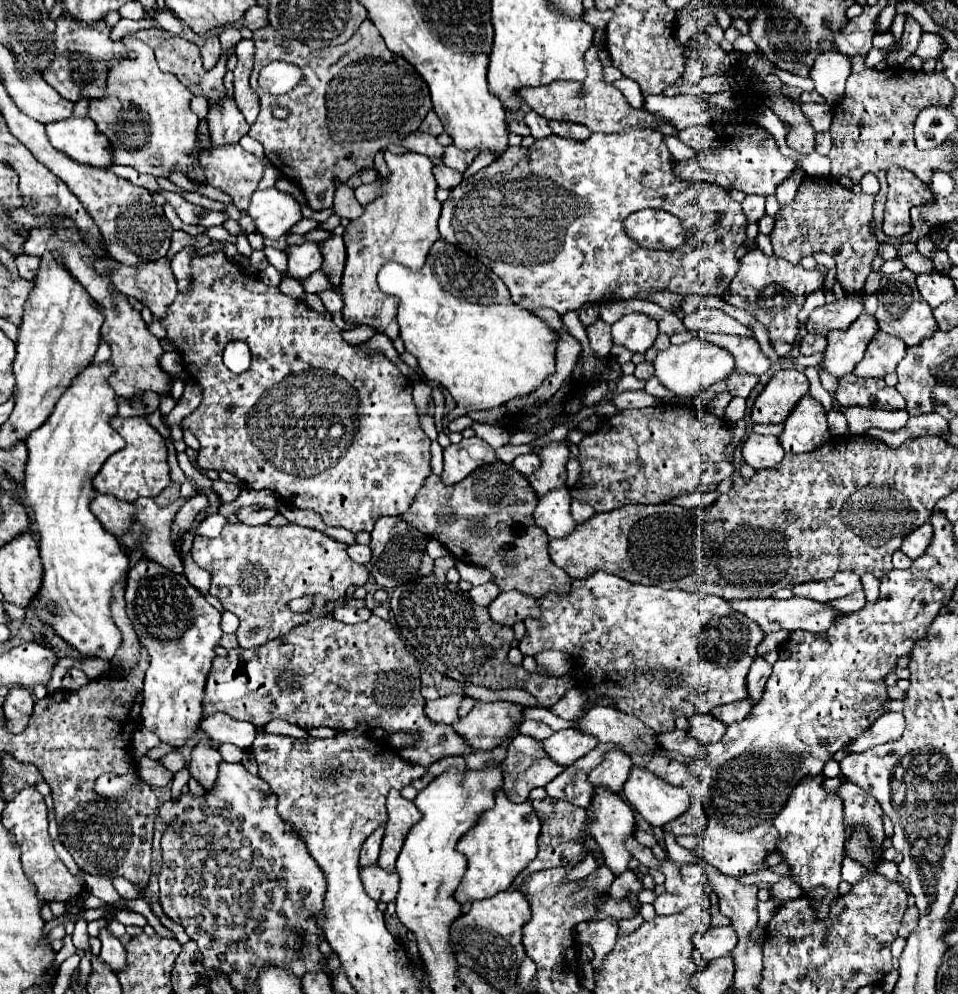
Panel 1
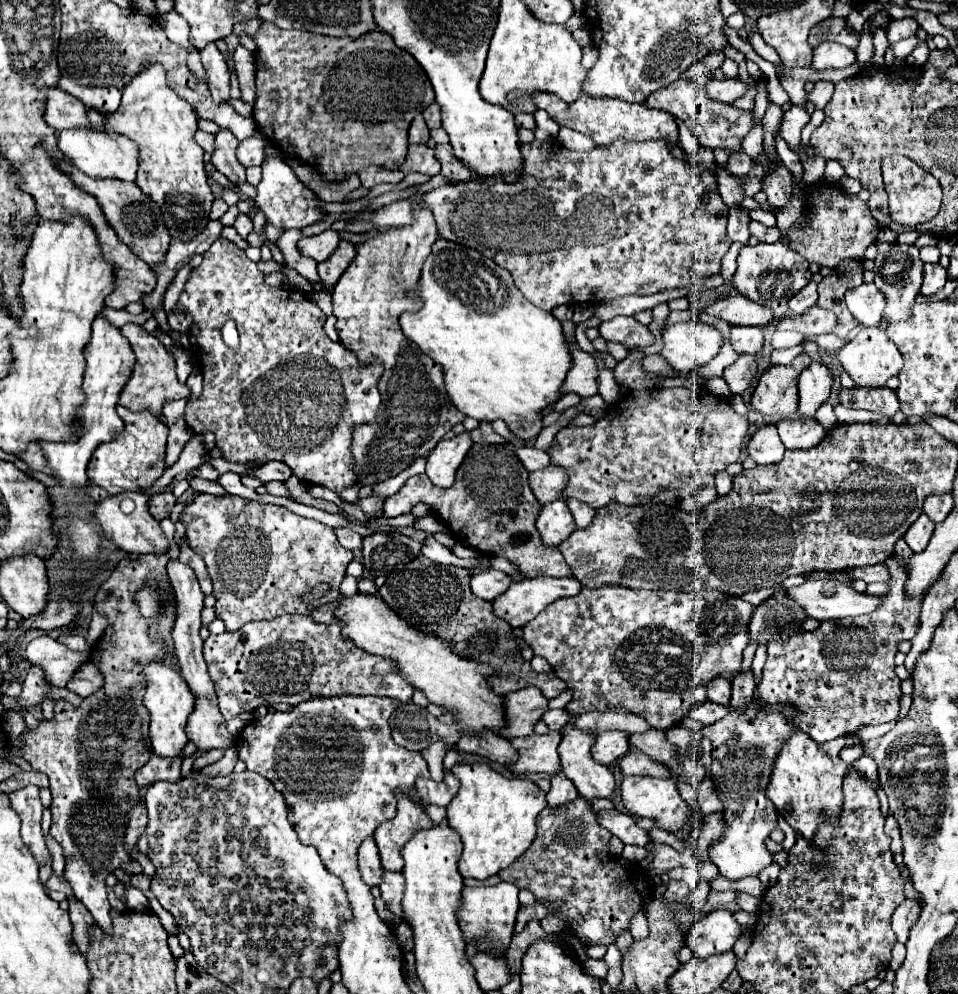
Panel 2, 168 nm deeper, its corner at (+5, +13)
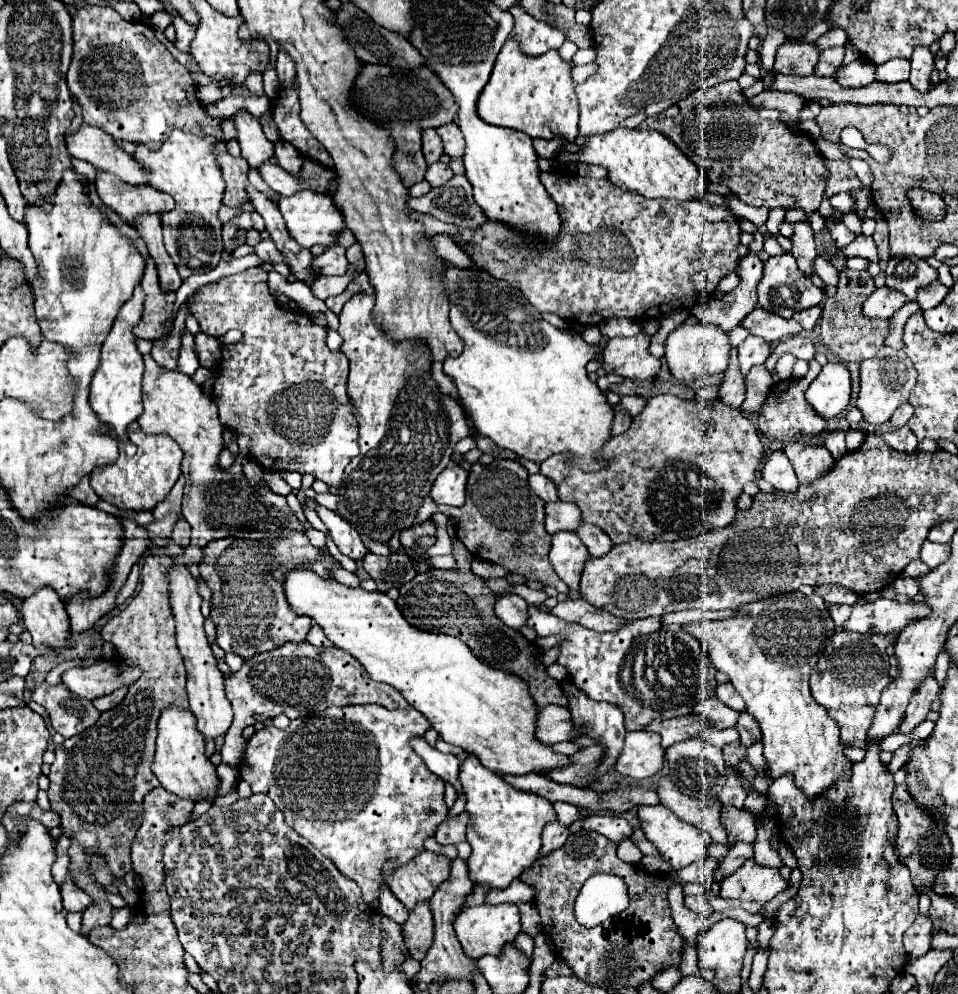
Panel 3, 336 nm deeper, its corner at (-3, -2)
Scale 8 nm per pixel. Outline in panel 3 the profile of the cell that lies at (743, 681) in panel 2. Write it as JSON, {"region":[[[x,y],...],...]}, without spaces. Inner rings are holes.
{"region":[[[746,711],[740,713],[740,719],[738,719],[738,723],[736,723],[736,729],[740,731],[740,737],[742,737],[742,745],[744,745],[744,747],[750,747],[750,745],[762,741],[758,723],[756,723]]]}

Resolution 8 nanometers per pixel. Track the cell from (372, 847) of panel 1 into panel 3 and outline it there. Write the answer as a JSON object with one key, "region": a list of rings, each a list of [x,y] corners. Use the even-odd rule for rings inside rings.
{"region":[[[382,885],[382,889],[380,889],[380,913],[382,915],[386,915],[388,919],[392,919],[392,921],[396,921],[398,925],[404,925],[406,923],[406,919],[408,919],[408,909],[392,895],[392,891],[386,887],[386,885]]]}

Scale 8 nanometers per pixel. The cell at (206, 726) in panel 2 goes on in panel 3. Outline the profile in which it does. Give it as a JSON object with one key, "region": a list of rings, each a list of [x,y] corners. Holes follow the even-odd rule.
{"region":[[[172,567],[170,575],[170,603],[172,603],[172,611],[176,617],[176,639],[178,639],[178,649],[184,657],[184,665],[186,665],[186,673],[188,673],[188,701],[190,701],[190,709],[198,721],[198,729],[204,737],[220,737],[224,735],[230,725],[232,725],[232,707],[226,699],[224,693],[224,675],[220,673],[220,669],[216,667],[216,655],[210,649],[210,643],[206,639],[204,633],[204,617],[200,613],[200,603],[202,597],[196,591],[196,581],[192,579],[190,571],[184,567]]]}

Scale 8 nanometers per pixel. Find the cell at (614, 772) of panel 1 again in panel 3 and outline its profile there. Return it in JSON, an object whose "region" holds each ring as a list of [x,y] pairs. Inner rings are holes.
{"region":[[[636,731],[626,735],[626,745],[616,761],[616,771],[634,779],[656,775],[664,767],[664,749],[660,735],[652,731]]]}

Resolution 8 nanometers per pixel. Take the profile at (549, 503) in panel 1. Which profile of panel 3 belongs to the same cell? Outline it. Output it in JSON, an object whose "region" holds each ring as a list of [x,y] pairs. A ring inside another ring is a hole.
{"region":[[[560,531],[552,535],[550,563],[558,577],[570,587],[570,599],[580,597],[580,577],[588,557],[588,549],[584,547],[584,543],[580,543],[576,533]]]}

